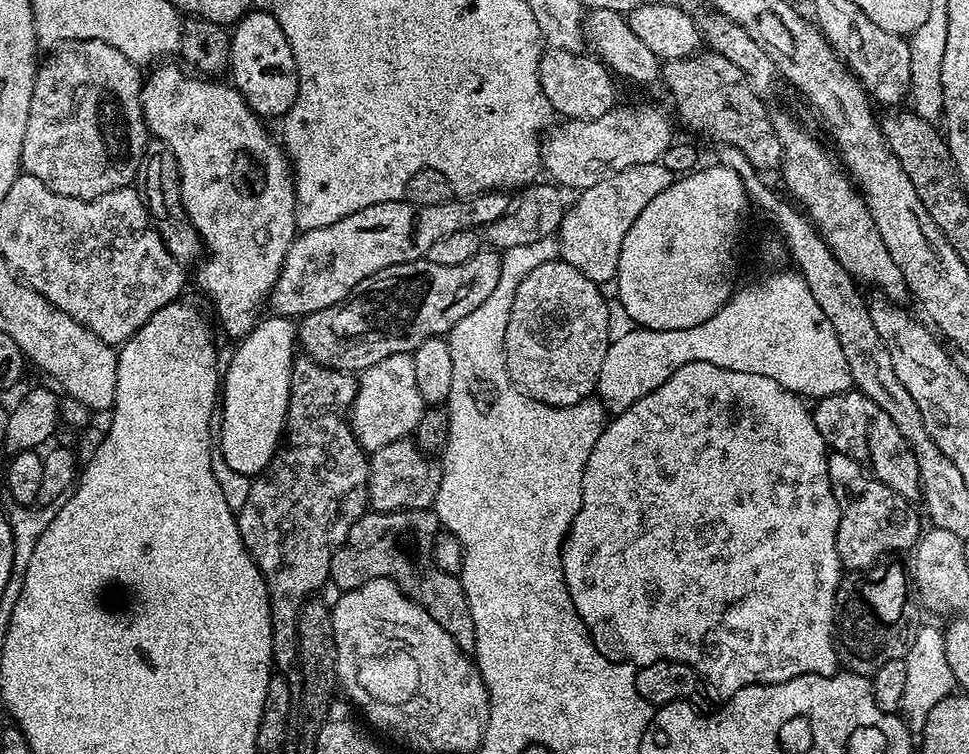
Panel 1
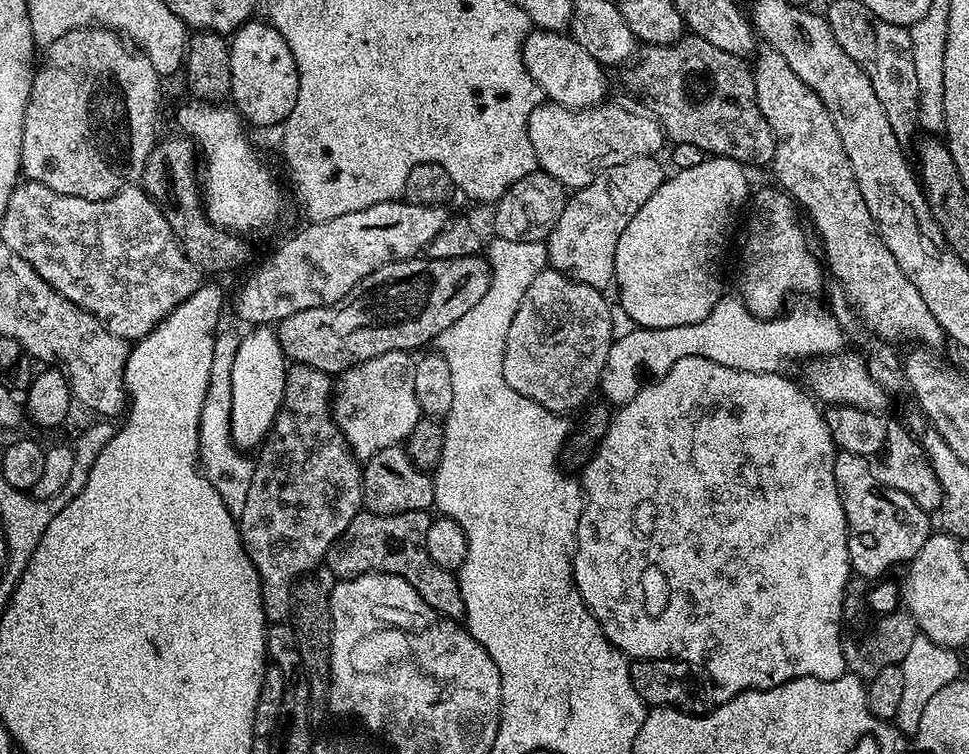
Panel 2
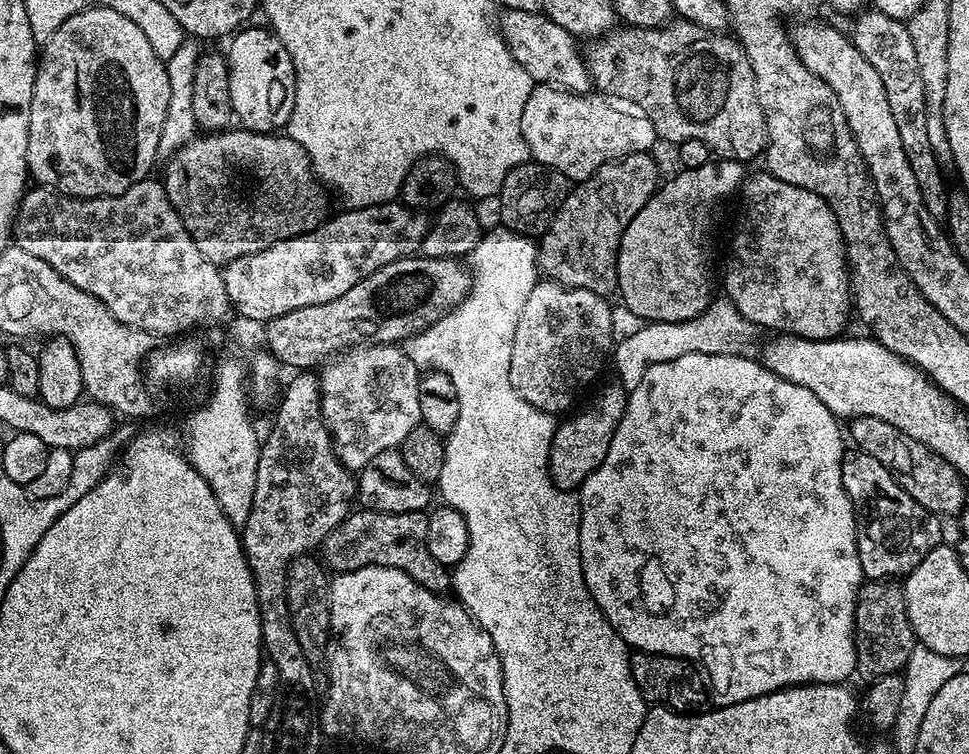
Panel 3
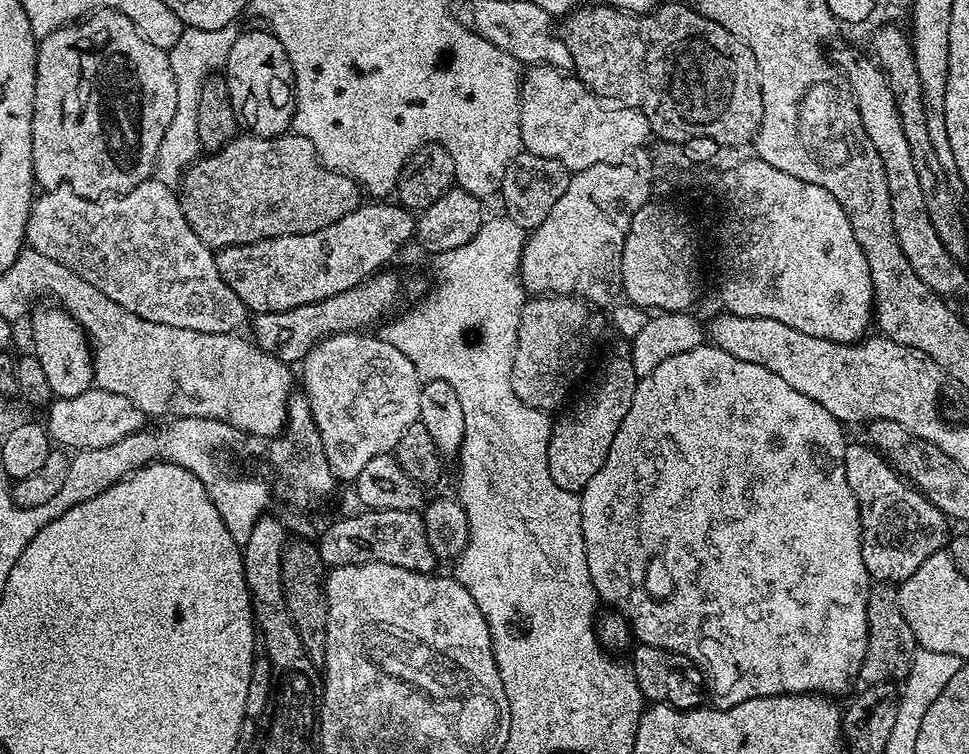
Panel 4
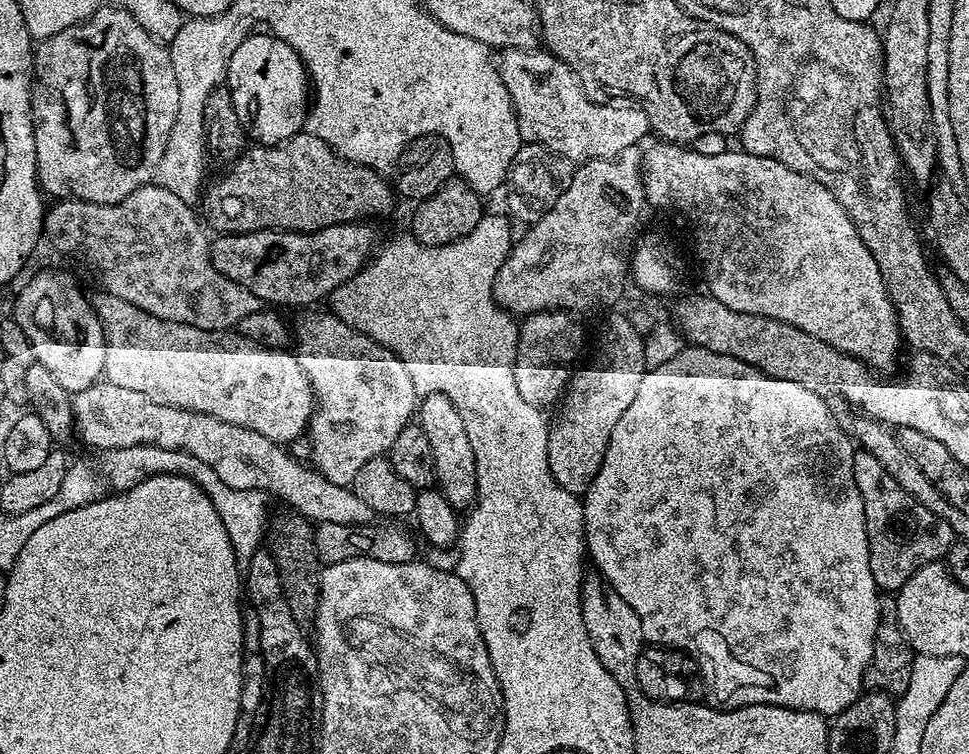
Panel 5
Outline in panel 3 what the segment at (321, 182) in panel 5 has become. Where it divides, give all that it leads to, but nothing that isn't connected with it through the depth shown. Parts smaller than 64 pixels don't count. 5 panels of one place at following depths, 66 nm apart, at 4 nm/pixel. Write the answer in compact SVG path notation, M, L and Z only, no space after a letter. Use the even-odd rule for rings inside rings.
M239 126L215 134L200 134L182 146L182 150L167 157L165 164L168 165L164 168L162 183L166 198L170 198L170 206L174 206L198 250L217 266L234 262L234 258L246 258L246 254L258 254L258 250L266 250L266 246L274 246L274 242L286 242L286 238L298 238L312 232L329 215L325 189L312 171L306 150L286 134L251 132ZM239 168L256 179L256 193L249 204L235 204L224 193Z

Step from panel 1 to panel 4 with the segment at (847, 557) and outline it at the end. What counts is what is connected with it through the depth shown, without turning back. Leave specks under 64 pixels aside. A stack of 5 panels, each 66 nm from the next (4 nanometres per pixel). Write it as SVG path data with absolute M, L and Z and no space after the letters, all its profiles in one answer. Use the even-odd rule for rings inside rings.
M855 442L849 443L846 450L846 482L850 482L850 490L854 494L854 498L858 502L860 507L860 541L862 542L862 562L866 562L866 570L869 577L876 582L887 582L893 586L899 585L900 581L910 578L910 574L914 574L914 570L918 570L918 566L922 566L922 562L926 562L926 558L930 558L930 554L941 551L947 545L950 539L950 521L947 516L940 513L936 507L925 498L920 495L911 484L905 482L900 473L867 442L861 442L861 444L855 444Z

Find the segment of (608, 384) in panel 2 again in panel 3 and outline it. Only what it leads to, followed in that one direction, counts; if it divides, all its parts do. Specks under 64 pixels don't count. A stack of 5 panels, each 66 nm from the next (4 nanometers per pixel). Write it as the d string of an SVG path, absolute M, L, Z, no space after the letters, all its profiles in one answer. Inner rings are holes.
M726 298L713 299L708 309L686 322L646 322L638 334L619 341L614 348L619 383L631 390L638 386L650 364L670 362L682 354L736 354L754 333L754 326Z

